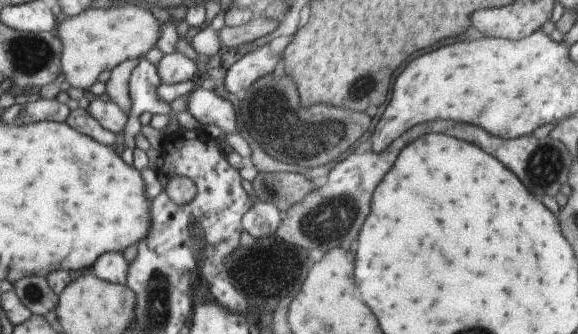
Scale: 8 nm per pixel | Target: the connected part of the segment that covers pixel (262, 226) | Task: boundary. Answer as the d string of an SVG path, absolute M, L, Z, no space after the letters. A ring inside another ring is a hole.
M256 200L241 220L243 230L254 238L264 238L276 234L283 221L283 213L276 205L264 200Z

